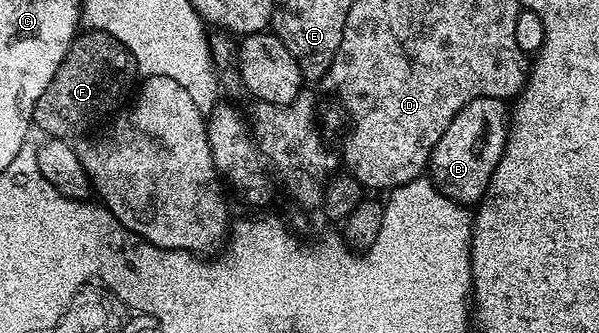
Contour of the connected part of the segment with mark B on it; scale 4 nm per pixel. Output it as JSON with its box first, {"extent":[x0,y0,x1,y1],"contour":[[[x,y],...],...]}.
{"extent":[429,97,509,206],"contour":[[[478,97],[457,115],[453,115],[453,123],[437,139],[437,147],[433,147],[429,180],[449,199],[458,205],[478,206],[487,195],[493,171],[497,163],[501,163],[501,155],[507,146],[507,130],[509,128],[509,105],[501,97]]]}

